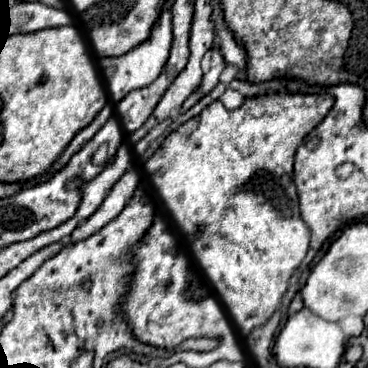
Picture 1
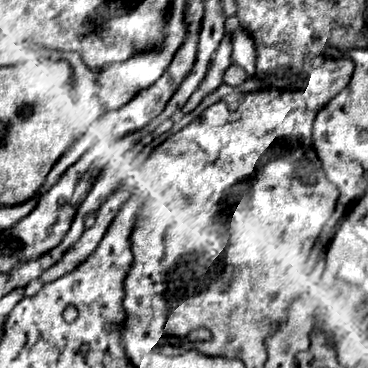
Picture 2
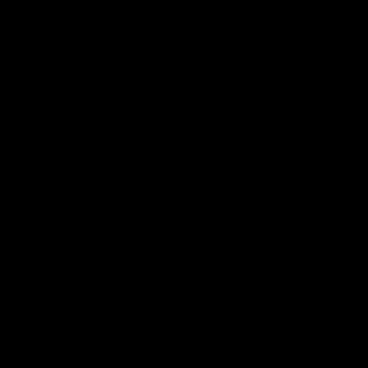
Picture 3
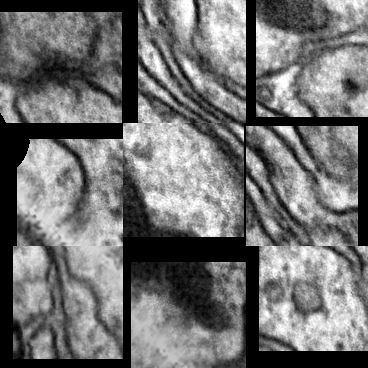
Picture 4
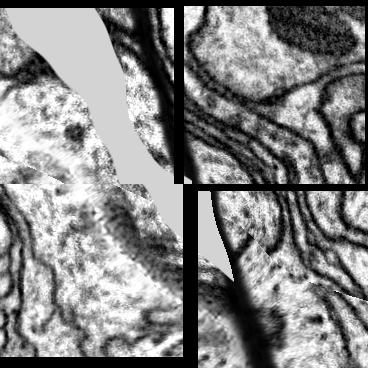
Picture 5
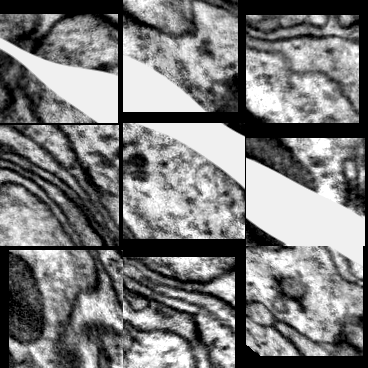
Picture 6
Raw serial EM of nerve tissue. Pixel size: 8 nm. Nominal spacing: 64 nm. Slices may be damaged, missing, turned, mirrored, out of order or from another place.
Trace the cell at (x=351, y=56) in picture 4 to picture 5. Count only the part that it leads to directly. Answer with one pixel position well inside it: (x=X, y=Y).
(x=352, y=95)

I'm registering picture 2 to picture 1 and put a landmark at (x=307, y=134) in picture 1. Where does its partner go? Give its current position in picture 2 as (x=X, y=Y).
(x=325, y=103)

